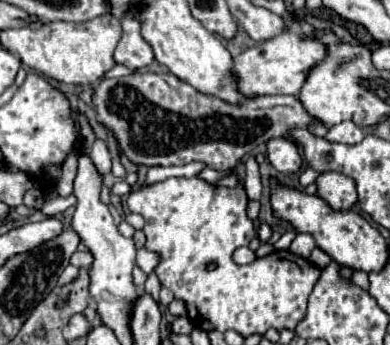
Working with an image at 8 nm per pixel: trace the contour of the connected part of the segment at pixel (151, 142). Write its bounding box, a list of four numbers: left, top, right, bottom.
[94,73,328,171]

